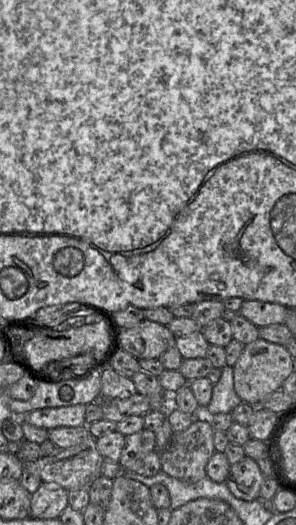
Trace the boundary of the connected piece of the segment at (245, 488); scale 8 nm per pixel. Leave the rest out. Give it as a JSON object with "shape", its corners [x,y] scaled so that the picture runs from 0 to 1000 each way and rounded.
{"shape":[[[828,870],[811,880],[777,888],[760,920],[787,945],[845,956],[882,950],[878,931],[892,912],[895,909],[875,893],[868,880],[841,870]]]}

